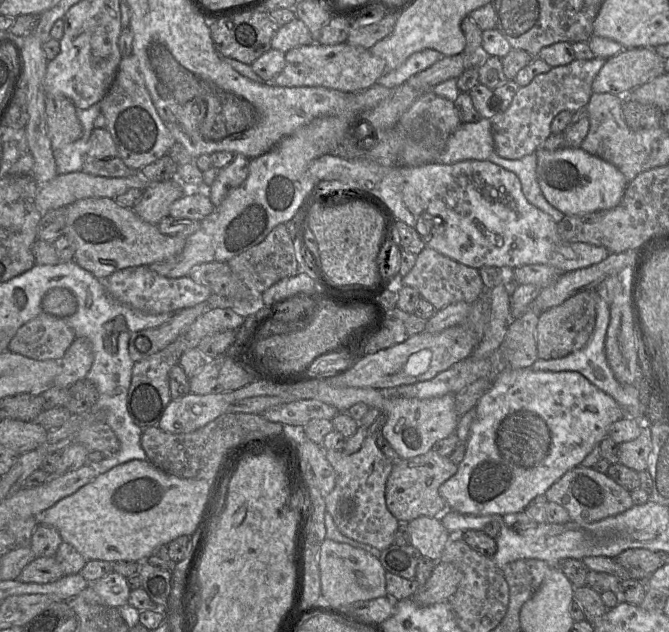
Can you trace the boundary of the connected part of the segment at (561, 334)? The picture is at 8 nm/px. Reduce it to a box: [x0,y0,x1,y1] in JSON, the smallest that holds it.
[536,290,600,360]

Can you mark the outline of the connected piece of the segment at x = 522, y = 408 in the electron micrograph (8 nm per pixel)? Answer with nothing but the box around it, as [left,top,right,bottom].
[439,368,624,516]

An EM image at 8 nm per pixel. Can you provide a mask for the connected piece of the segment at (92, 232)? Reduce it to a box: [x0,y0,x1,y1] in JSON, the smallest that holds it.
[64,198,188,280]

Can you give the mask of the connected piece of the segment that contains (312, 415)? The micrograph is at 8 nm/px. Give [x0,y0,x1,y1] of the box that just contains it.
[261,399,339,428]

